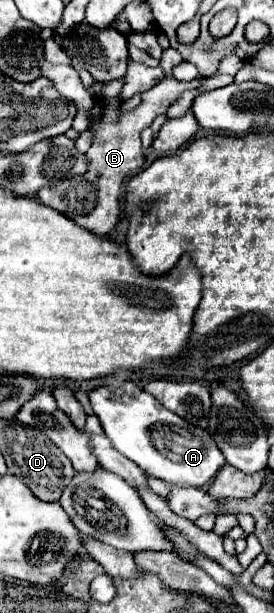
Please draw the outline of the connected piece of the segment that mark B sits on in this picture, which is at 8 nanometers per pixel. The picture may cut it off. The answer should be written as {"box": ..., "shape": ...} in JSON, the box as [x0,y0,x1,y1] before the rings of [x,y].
{"box":[37,59,201,235],"shape":[[[47,59],[41,61],[41,75],[51,79],[55,89],[69,101],[75,103],[77,111],[85,111],[89,117],[89,131],[93,133],[93,145],[85,153],[87,161],[87,173],[83,175],[73,175],[63,181],[59,181],[53,187],[43,187],[39,189],[37,197],[43,205],[53,207],[55,211],[63,213],[77,225],[83,225],[95,235],[107,235],[119,221],[119,197],[121,197],[121,187],[123,181],[133,173],[143,167],[143,149],[141,149],[141,131],[149,127],[155,119],[157,113],[167,111],[167,105],[171,105],[183,91],[187,89],[197,89],[201,85],[201,77],[189,83],[175,81],[173,77],[163,79],[159,85],[153,89],[145,91],[141,97],[141,105],[135,107],[133,111],[123,111],[119,107],[107,105],[103,99],[91,99],[91,93],[81,85],[79,73],[71,65],[53,65]]]}

